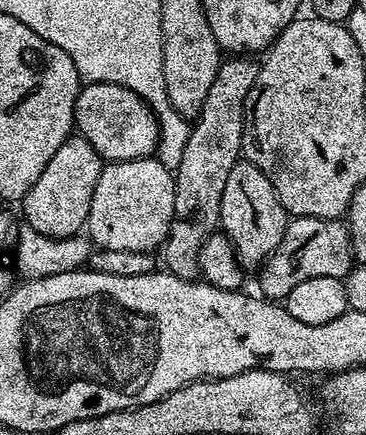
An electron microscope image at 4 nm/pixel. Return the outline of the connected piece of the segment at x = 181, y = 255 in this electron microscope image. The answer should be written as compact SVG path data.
M230 57L222 63L198 120L190 130L183 158L174 170L173 222L162 252L167 272L178 278L191 281L201 276L201 248L208 236L217 232L221 224L220 201L223 199L229 172L243 154L242 144L246 140L246 99L255 85L258 66L255 60L246 57Z

